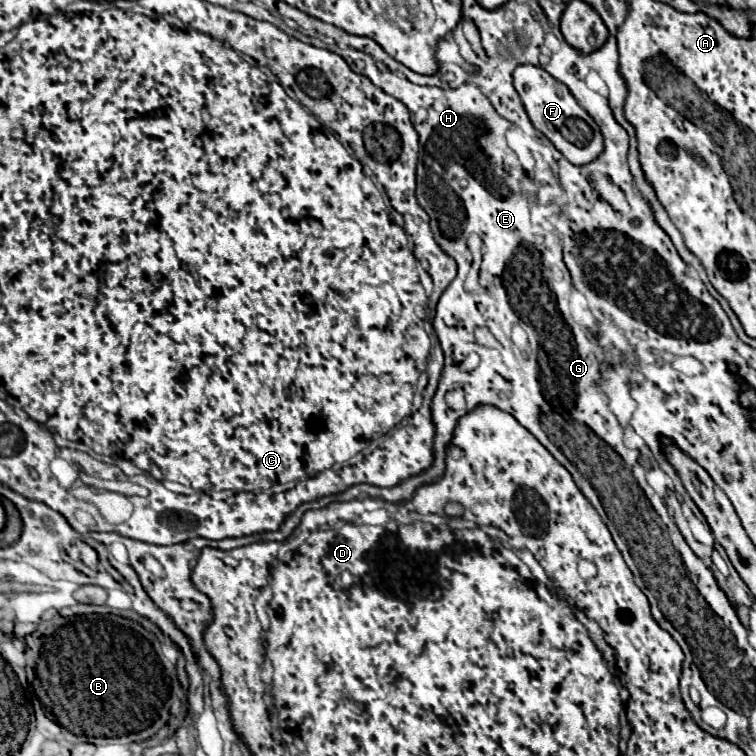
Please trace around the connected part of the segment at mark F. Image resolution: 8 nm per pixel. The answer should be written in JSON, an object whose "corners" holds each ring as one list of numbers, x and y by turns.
{"corners":[[520,65,514,71,514,87,524,103,524,109,528,113,532,125,538,131,542,131,570,163,584,165,602,153,604,145,602,145,602,135,600,135,598,125,586,113,586,109,578,105,578,101,574,99,574,95,570,93,570,89,564,83,560,83,558,79,548,75,542,67]]}

